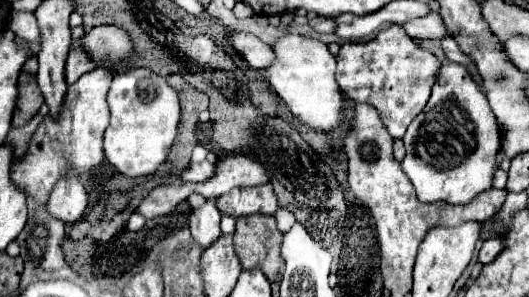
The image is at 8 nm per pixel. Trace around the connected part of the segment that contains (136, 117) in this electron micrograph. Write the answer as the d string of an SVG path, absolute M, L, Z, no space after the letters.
M136 67L128 71L116 73L108 91L108 105L110 105L110 125L104 131L104 153L112 167L116 167L126 177L142 177L154 173L168 157L170 147L174 143L180 119L180 101L176 91L168 85L168 81L146 67Z

